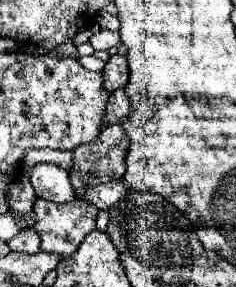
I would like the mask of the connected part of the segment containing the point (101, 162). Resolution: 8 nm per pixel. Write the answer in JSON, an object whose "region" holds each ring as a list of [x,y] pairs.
{"region":[[[122,120],[106,126],[100,132],[100,138],[96,138],[96,142],[76,148],[76,170],[70,174],[76,196],[80,196],[80,190],[84,190],[86,184],[122,178],[126,172],[126,154],[128,136],[122,128]]]}

